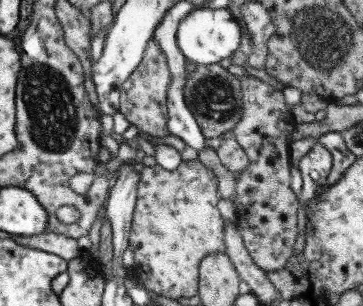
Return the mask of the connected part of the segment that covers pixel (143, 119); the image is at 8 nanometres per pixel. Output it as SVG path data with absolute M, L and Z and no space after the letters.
M150 39L145 46L137 69L121 85L118 95L118 112L123 114L130 125L137 127L138 133L146 133L149 137L170 134L164 129L167 121L166 89L169 81L171 81L171 76L169 76L163 52L154 39Z

